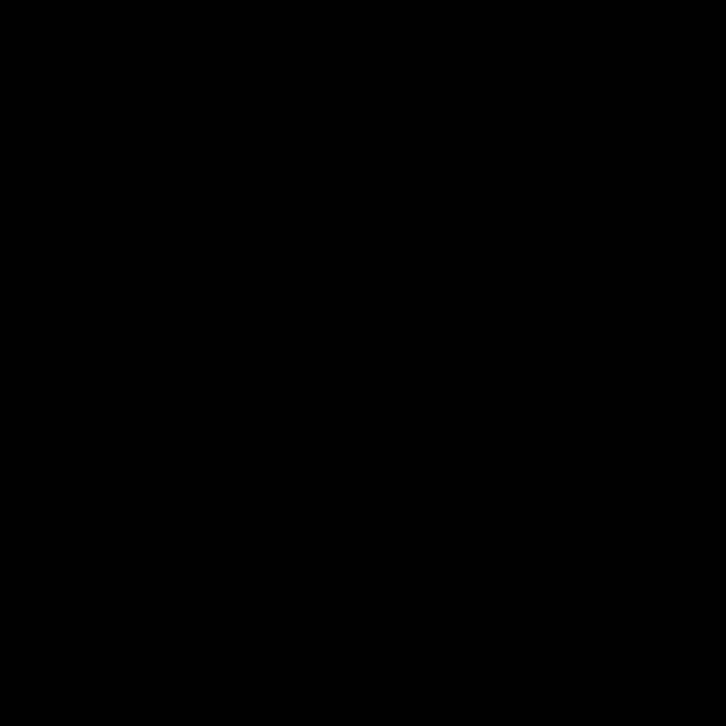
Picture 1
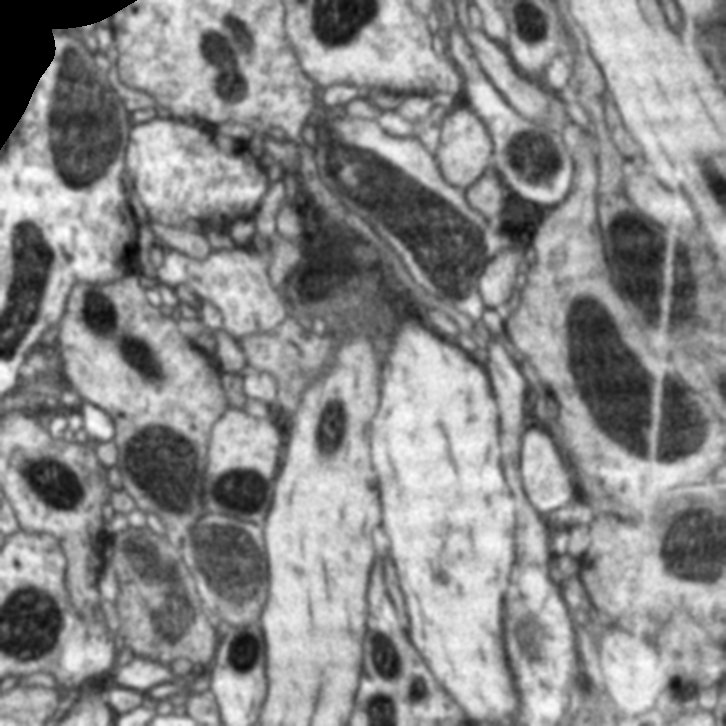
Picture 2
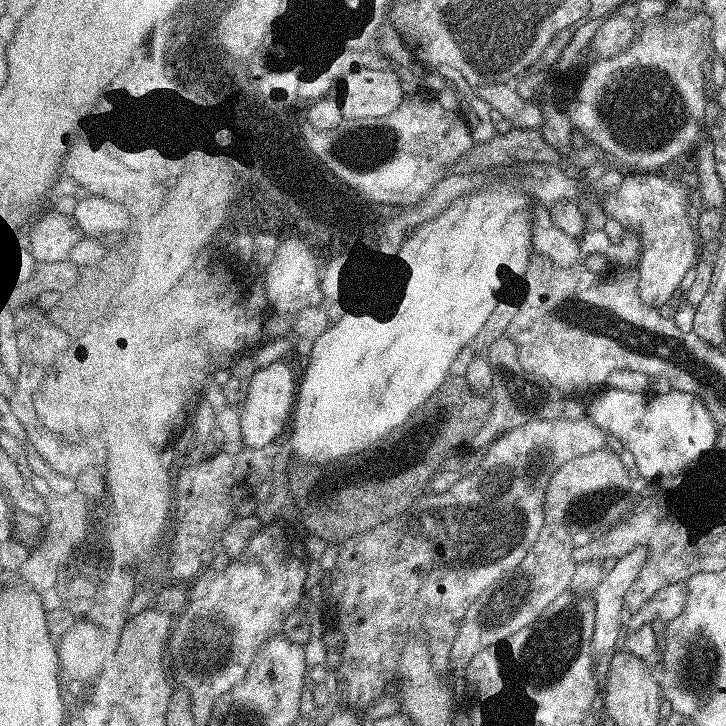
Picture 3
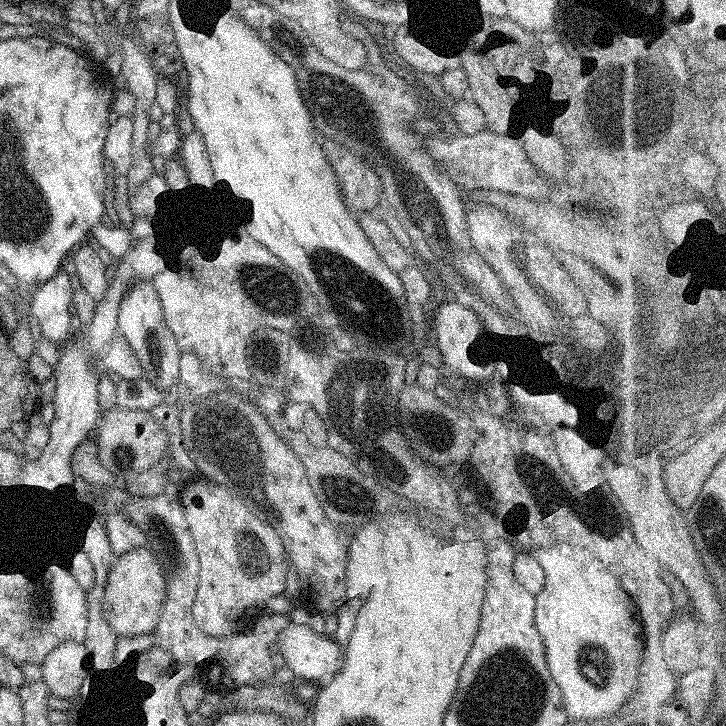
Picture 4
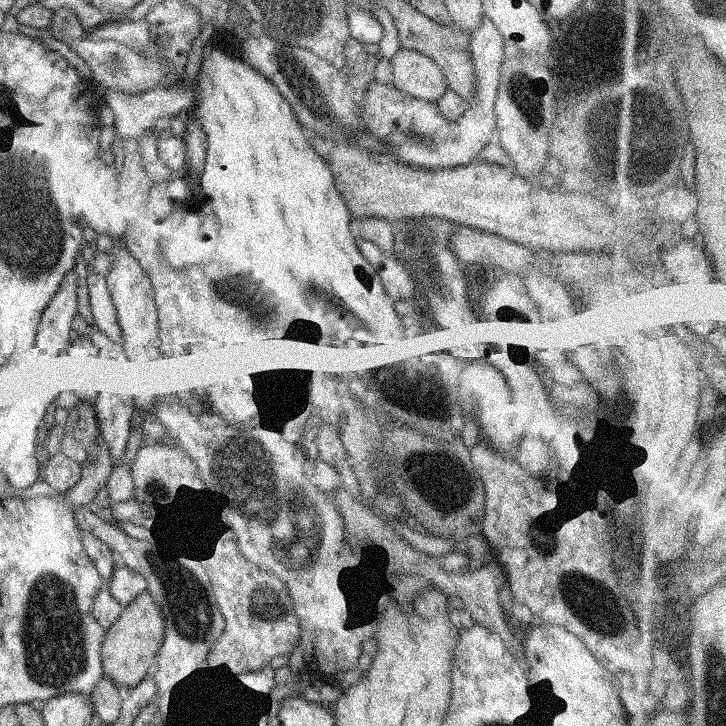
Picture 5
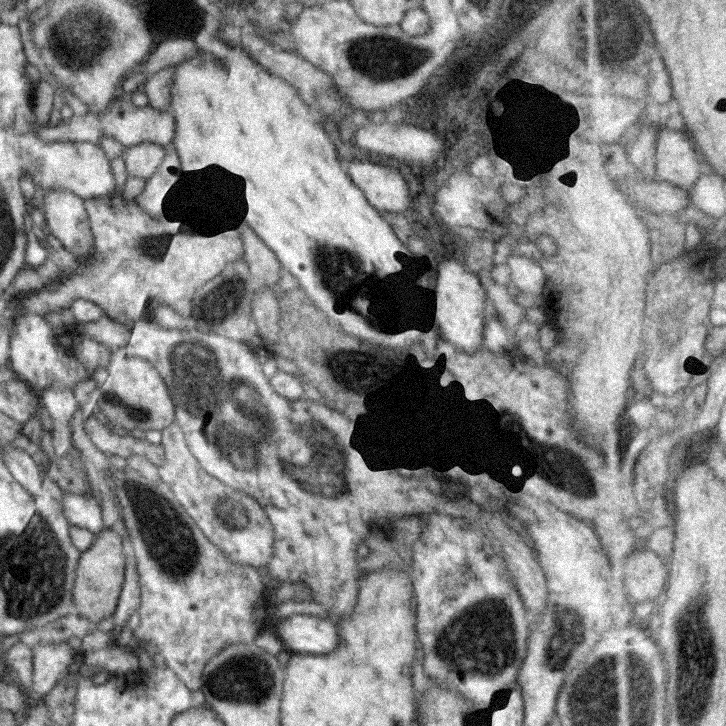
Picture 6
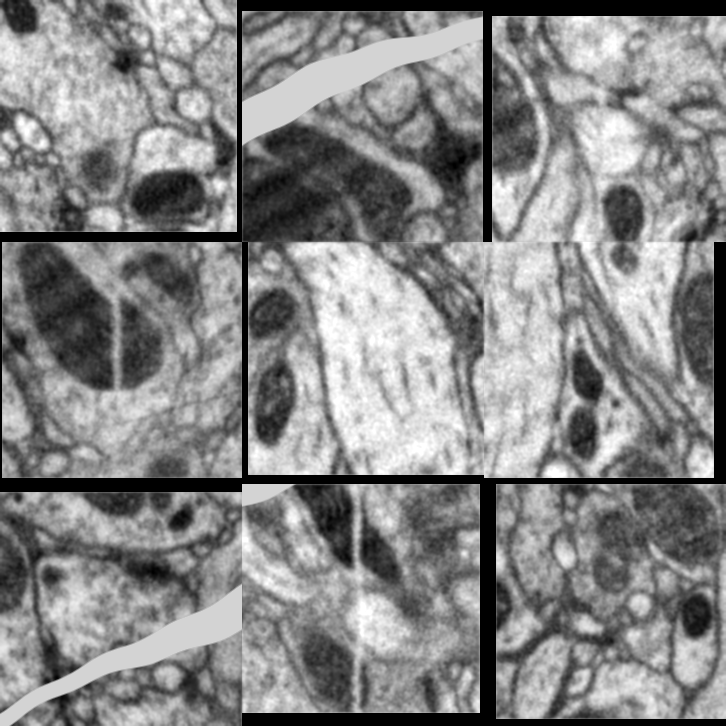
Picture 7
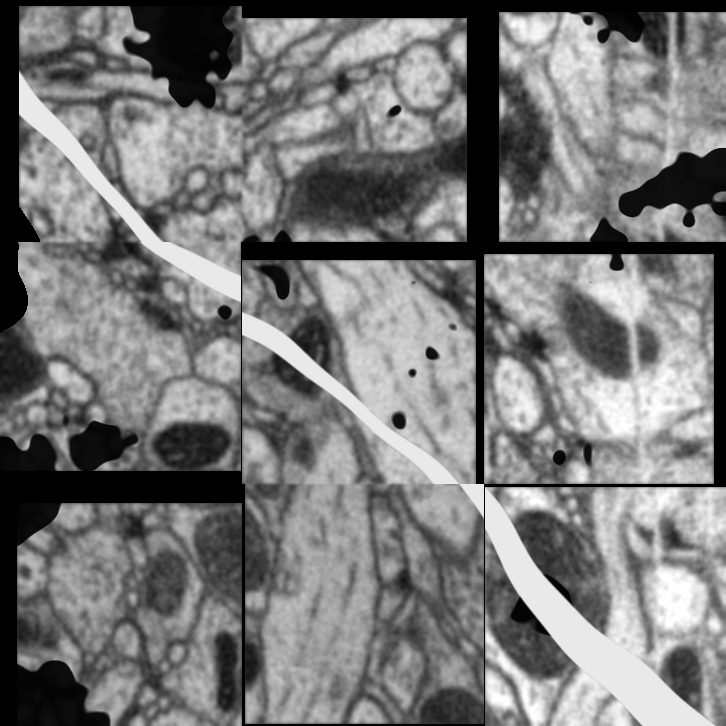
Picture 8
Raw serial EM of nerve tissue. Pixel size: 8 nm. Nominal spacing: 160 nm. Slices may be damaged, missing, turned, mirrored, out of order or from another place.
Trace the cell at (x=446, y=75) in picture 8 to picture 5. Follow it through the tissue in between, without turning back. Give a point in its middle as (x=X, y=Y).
(x=415, y=74)

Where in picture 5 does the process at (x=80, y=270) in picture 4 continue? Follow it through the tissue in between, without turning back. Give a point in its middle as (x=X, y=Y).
(x=105, y=315)

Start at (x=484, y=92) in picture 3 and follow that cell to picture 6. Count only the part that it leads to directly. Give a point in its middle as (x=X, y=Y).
(x=167, y=54)

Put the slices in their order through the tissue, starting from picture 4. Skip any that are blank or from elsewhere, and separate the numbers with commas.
4, 5, 6, 3, 8, 7, 2

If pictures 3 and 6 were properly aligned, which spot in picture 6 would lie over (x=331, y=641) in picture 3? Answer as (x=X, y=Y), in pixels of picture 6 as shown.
(x=396, y=551)

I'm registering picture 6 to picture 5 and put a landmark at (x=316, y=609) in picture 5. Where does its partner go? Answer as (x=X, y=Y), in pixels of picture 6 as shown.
(x=288, y=513)

